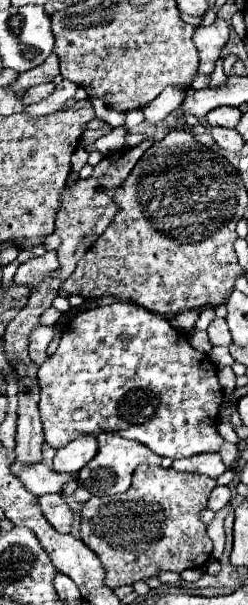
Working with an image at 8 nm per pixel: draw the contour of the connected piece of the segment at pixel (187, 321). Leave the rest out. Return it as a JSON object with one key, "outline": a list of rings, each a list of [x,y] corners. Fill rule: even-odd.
{"outline":[[[185,311],[185,313],[179,313],[179,315],[171,317],[169,323],[171,323],[175,329],[179,329],[179,331],[189,333],[189,331],[193,329],[195,321],[197,321],[197,315],[199,315],[199,311]]]}

